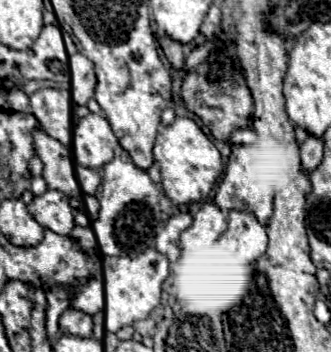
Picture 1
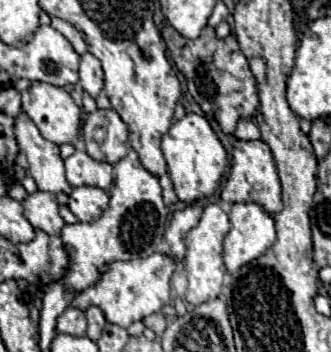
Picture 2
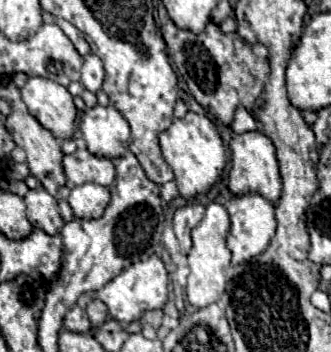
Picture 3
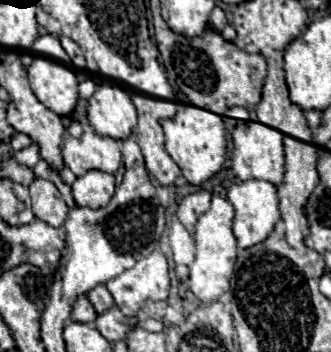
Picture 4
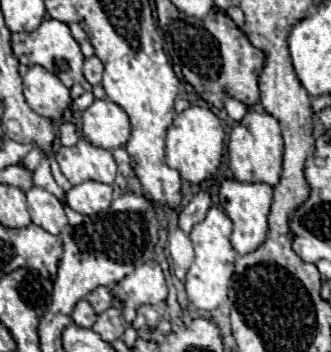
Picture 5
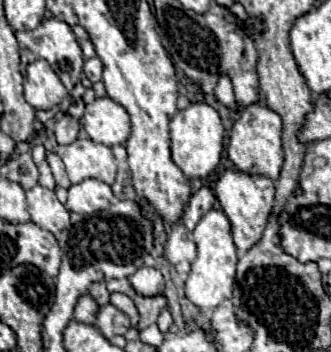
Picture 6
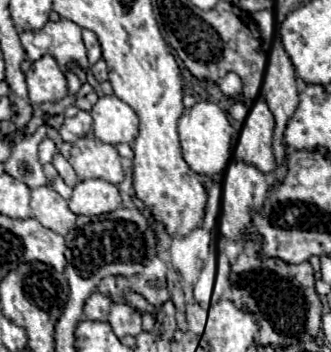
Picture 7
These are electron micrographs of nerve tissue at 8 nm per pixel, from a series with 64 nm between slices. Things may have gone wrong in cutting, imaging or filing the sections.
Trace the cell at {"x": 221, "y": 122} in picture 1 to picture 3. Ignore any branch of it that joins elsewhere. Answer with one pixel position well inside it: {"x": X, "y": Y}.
{"x": 223, "y": 74}

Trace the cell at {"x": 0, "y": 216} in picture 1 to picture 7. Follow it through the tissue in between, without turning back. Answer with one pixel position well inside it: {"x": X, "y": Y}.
{"x": 3, "y": 194}

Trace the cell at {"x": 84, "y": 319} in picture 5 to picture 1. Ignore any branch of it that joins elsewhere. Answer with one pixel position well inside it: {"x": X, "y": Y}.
{"x": 75, "y": 322}

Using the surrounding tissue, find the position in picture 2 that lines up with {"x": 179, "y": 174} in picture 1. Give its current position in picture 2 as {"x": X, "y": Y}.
{"x": 185, "y": 173}

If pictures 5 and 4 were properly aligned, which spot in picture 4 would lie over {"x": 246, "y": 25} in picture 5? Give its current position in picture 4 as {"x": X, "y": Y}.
{"x": 241, "y": 37}

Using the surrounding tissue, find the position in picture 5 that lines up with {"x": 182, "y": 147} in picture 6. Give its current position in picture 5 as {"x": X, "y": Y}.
{"x": 182, "y": 147}

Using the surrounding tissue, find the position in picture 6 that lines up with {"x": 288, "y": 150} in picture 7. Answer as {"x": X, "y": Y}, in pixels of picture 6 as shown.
{"x": 299, "y": 152}

